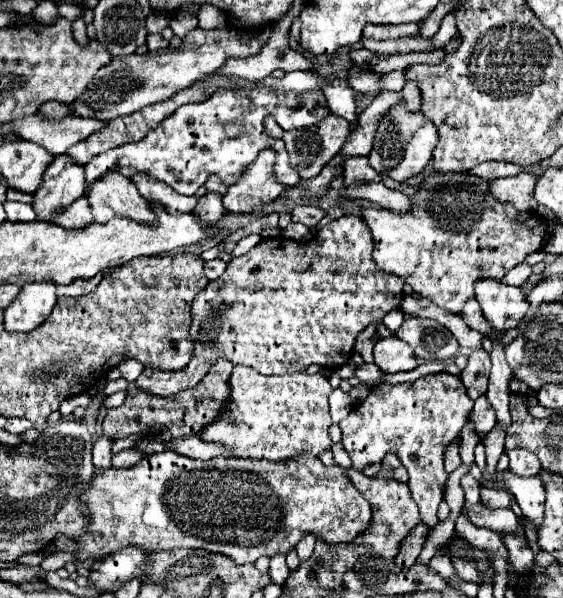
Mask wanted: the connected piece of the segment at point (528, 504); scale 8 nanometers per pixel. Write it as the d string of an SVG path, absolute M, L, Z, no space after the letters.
M505 470L505 472L499 472L499 482L491 484L491 488L501 488L503 484L515 494L515 500L517 500L525 520L531 522L535 526L535 530L539 530L543 512L545 512L545 488L543 488L543 482L539 480L539 476L521 478L521 476L515 476L513 472Z

